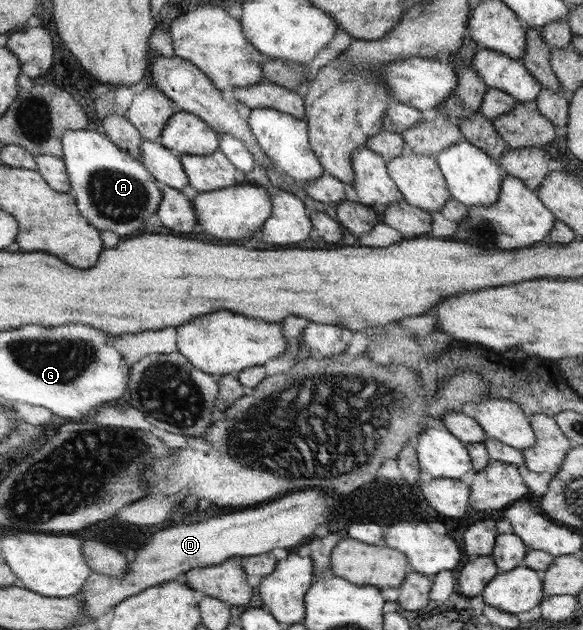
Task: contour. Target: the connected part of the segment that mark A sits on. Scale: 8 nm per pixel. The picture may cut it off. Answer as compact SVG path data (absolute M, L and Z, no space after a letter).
M87 129L65 131L62 144L62 160L52 155L35 157L36 171L41 172L49 186L62 193L70 193L81 214L100 231L114 231L122 239L140 231L142 223L156 213L164 199L164 194L156 187L153 174L102 130L100 133Z

